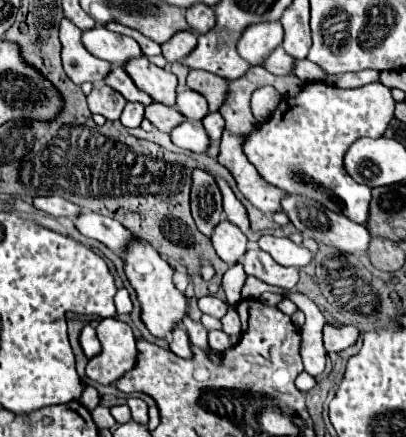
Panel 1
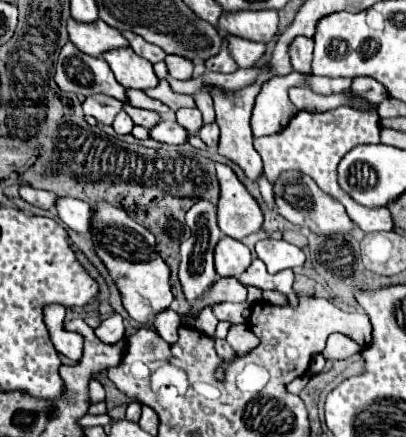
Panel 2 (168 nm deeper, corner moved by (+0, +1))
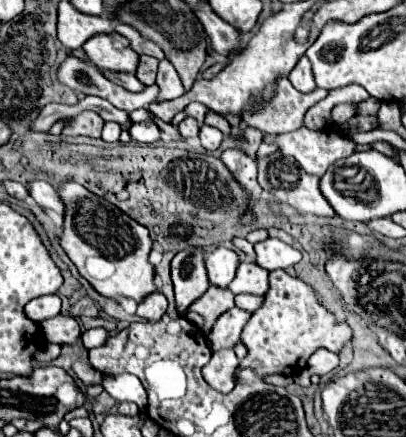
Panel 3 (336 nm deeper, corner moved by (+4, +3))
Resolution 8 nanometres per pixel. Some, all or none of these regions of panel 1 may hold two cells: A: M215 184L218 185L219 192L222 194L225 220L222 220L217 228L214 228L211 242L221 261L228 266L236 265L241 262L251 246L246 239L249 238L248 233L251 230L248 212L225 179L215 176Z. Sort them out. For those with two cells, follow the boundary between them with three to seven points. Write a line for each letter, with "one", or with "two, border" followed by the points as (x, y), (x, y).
A: two, border (225, 220), (235, 224), (247, 234)

